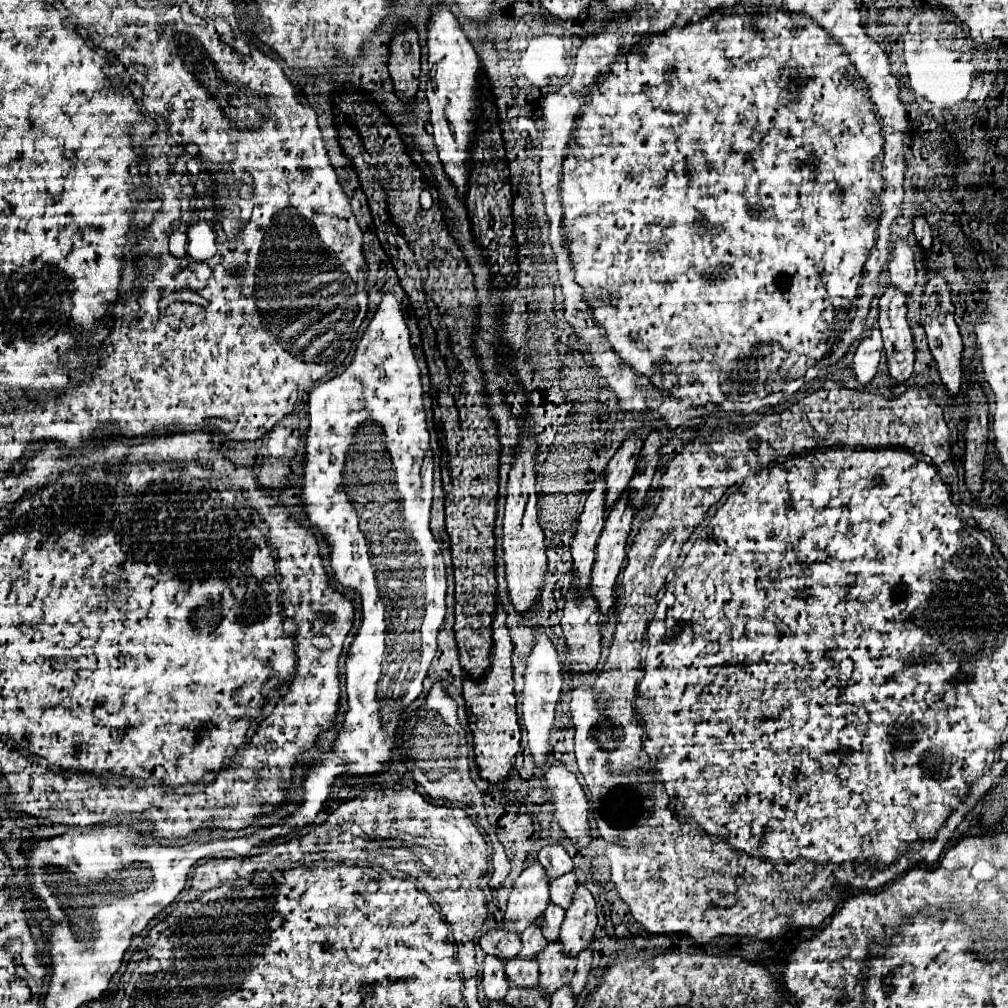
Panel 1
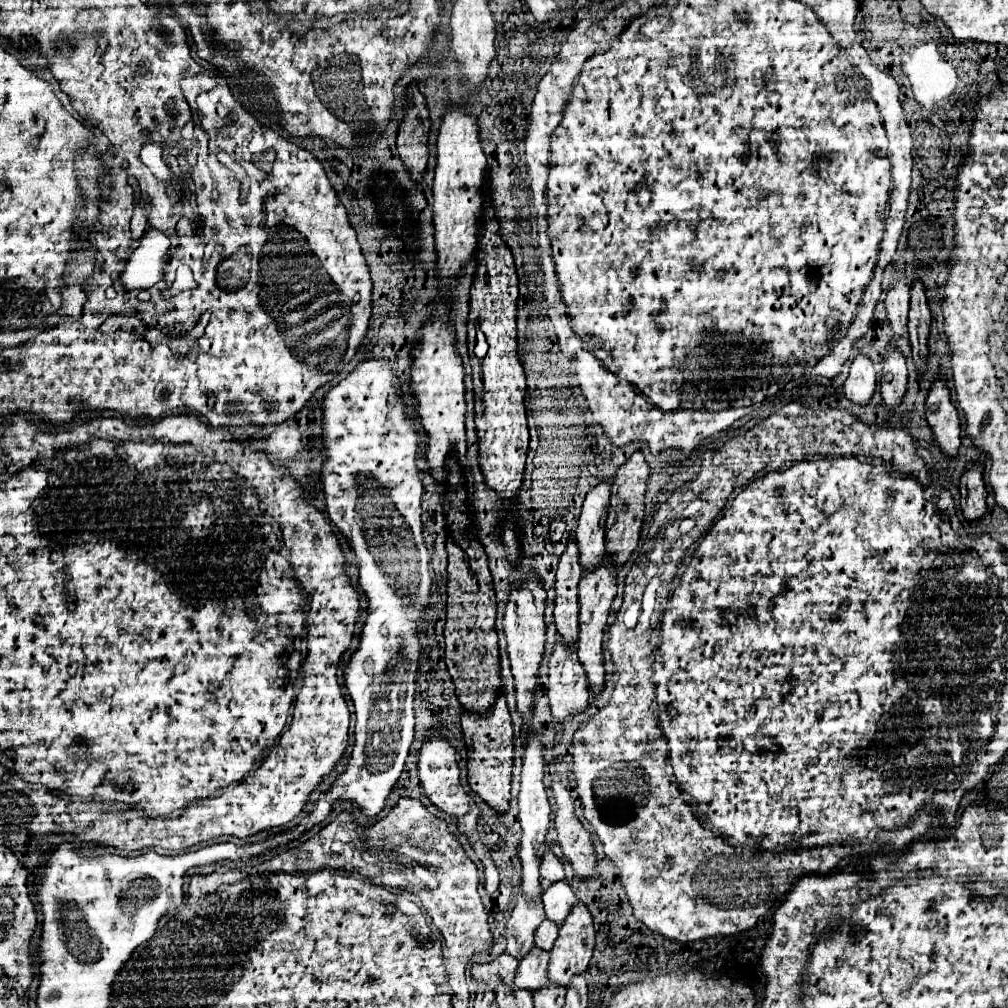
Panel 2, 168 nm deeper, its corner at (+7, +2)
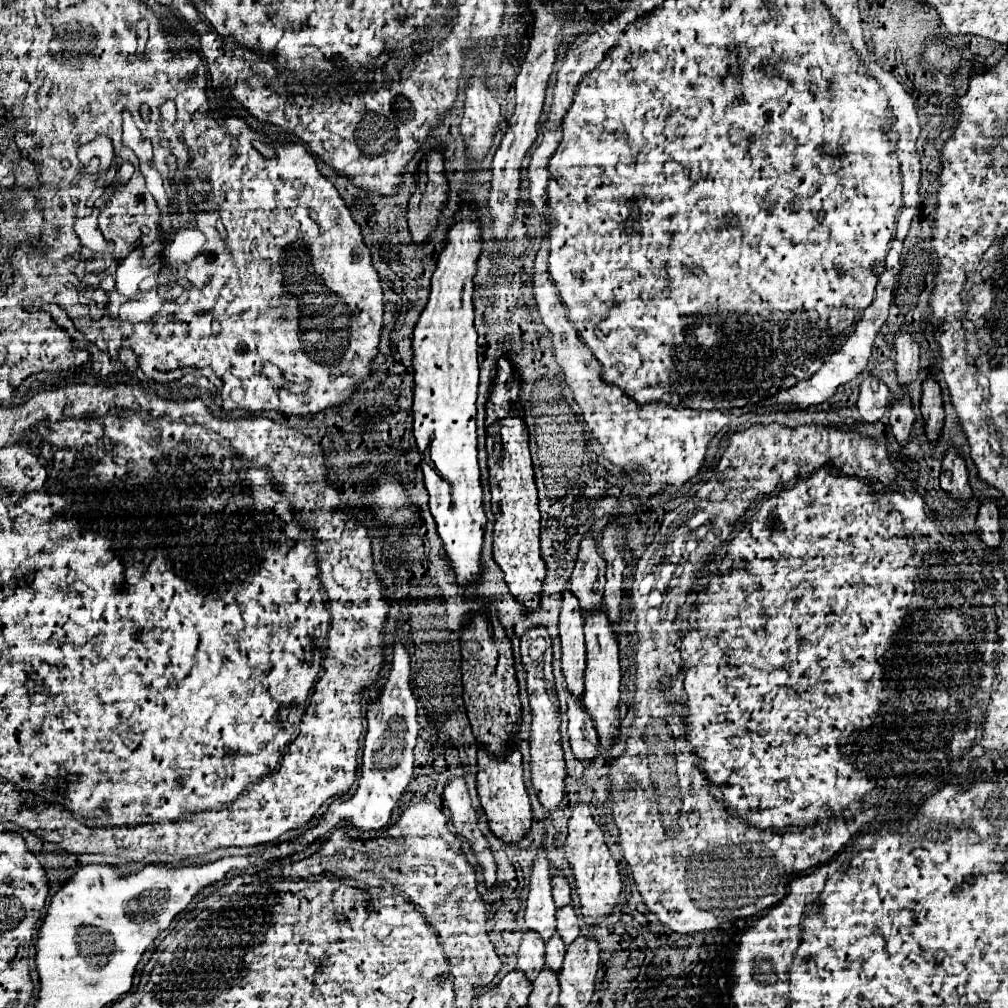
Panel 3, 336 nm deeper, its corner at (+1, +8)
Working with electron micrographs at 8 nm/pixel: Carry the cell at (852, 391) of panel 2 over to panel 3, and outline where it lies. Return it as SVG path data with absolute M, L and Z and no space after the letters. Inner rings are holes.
M867 376L859 388L857 408L865 422L877 422L885 416L889 404L889 388L875 376Z

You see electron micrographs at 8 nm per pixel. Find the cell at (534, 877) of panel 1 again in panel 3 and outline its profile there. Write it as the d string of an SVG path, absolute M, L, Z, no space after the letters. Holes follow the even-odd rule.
M525 930L517 954L517 968L527 974L527 980L535 980L539 970L545 966L545 942L539 932Z

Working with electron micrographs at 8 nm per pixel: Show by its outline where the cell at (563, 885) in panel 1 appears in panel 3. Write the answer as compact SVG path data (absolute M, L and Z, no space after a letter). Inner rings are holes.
M573 904L561 906L555 910L555 916L557 916L557 932L569 946L579 936L579 918L575 914L575 906Z

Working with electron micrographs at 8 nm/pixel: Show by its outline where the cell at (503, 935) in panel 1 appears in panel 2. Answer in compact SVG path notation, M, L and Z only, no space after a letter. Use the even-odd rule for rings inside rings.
M501 954L489 964L473 964L471 976L473 980L485 982L489 988L497 988L499 984L513 984L513 976L517 972L517 960L509 954Z

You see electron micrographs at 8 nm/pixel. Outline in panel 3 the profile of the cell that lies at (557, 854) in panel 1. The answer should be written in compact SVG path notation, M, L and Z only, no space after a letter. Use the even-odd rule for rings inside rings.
M561 870L555 872L551 884L553 884L553 900L555 900L555 906L565 906L567 902L571 902L571 888L569 888L569 882L563 876Z

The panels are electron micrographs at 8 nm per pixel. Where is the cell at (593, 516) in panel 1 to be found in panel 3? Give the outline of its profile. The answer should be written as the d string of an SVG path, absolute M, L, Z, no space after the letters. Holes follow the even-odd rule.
M565 590L561 594L561 614L559 614L559 636L561 636L561 666L571 694L583 694L583 672L585 672L585 642L583 642L583 616L579 600L573 592Z

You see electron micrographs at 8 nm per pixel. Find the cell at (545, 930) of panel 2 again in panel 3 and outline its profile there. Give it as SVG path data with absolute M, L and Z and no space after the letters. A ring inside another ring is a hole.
M559 932L553 934L551 940L547 940L545 944L547 944L547 962L545 964L551 966L551 970L559 972L561 964L563 964L563 956L565 956L565 944L563 944Z

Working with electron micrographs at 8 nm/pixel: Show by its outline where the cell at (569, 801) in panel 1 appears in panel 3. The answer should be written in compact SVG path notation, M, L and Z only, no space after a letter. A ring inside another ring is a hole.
M577 804L569 816L569 834L565 840L565 858L569 860L577 884L577 894L581 902L583 916L587 924L599 924L599 918L609 914L613 906L619 902L619 892L621 892L621 874L617 868L617 862L613 860L605 838L603 830L595 824L593 816L589 814L585 804Z

